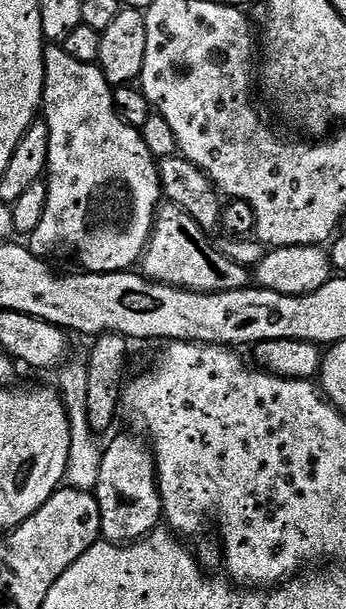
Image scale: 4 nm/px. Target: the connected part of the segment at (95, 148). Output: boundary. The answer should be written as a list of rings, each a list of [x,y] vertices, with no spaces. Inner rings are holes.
[[[62,45],[47,46],[44,54],[46,56],[46,84],[42,90],[41,110],[44,112],[44,121],[48,125],[48,159],[52,159],[51,167],[56,167],[56,157],[62,157],[62,188],[59,195],[52,195],[52,203],[47,203],[39,227],[29,236],[28,246],[39,257],[78,255],[79,261],[86,266],[83,268],[90,273],[129,271],[141,260],[142,252],[146,250],[146,244],[149,243],[150,235],[154,231],[154,220],[158,218],[158,209],[164,199],[162,182],[158,176],[158,163],[154,154],[148,149],[148,145],[144,145],[141,130],[126,123],[119,115],[114,104],[115,88],[104,77],[102,68],[97,63],[85,63],[76,61],[76,57],[68,57],[65,46]]]

